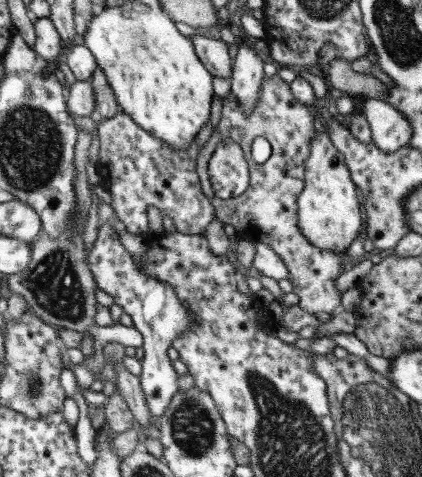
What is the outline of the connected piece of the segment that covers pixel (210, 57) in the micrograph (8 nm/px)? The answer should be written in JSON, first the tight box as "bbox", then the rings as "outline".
{"bbox":[192,35,234,78],"outline":[[[193,35],[192,43],[201,61],[214,76],[232,78],[234,72],[233,61],[229,55],[229,47],[217,35]]]}

